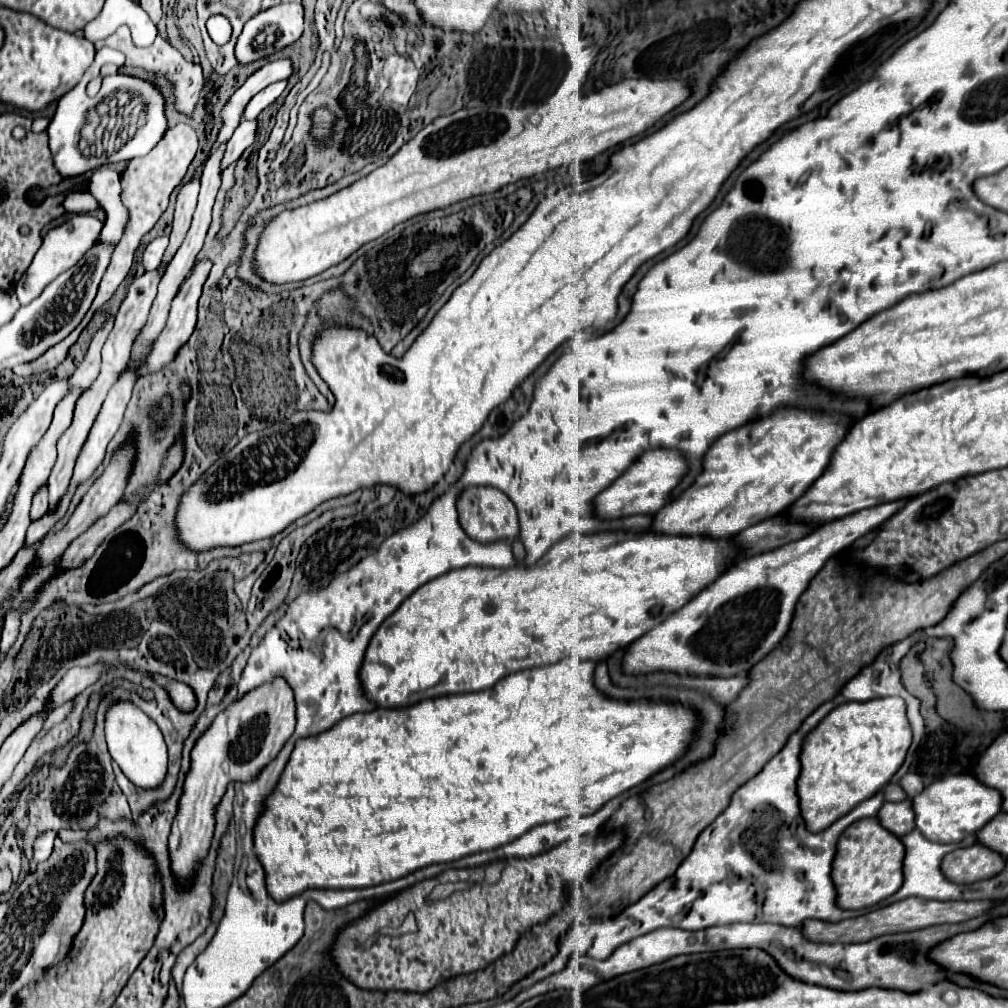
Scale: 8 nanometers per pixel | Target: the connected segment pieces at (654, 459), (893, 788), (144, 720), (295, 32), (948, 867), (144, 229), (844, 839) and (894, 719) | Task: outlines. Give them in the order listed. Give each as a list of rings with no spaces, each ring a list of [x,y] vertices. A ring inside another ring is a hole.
[[[650,449],[642,453],[634,465],[628,467],[626,473],[622,473],[610,489],[602,491],[596,501],[596,513],[598,517],[604,519],[614,519],[614,517],[626,517],[626,515],[638,515],[638,513],[658,513],[662,507],[668,505],[672,489],[682,481],[682,477],[688,473],[686,457],[674,449]]]
[[[894,783],[886,785],[886,787],[882,789],[882,793],[884,793],[884,799],[886,799],[886,801],[902,801],[902,799],[906,799],[904,789],[902,789],[900,785],[894,785]]]
[[[116,703],[106,713],[106,743],[122,773],[140,789],[158,789],[166,779],[168,751],[158,725],[132,703]]]
[[[280,3],[270,9],[256,13],[246,25],[236,43],[236,59],[238,63],[250,63],[262,57],[268,57],[302,37],[304,31],[304,7],[300,3]]]
[[[980,843],[966,849],[956,849],[942,861],[942,873],[952,883],[974,883],[990,879],[994,873],[1002,873],[1004,867],[1006,859]]]
[[[176,125],[176,127],[168,129],[166,137],[146,157],[136,157],[128,163],[126,171],[122,173],[122,203],[126,205],[126,209],[130,213],[130,221],[126,223],[126,233],[122,235],[122,241],[114,249],[114,257],[102,277],[102,285],[98,285],[98,293],[92,301],[90,313],[96,311],[100,305],[104,305],[114,295],[114,291],[124,281],[124,277],[128,275],[128,271],[132,267],[134,251],[140,245],[140,239],[156,225],[160,215],[166,211],[168,197],[182,183],[182,179],[196,155],[196,149],[198,149],[198,137],[196,137],[194,129],[190,125]]]
[[[866,817],[852,823],[838,839],[838,851],[832,863],[832,879],[838,889],[838,907],[862,909],[880,903],[896,893],[904,883],[902,861],[906,847],[888,829],[880,825],[876,817]]]
[[[900,697],[872,699],[868,703],[844,703],[834,711],[830,711],[830,715],[824,717],[810,731],[810,735],[806,735],[800,755],[802,771],[798,777],[798,797],[808,831],[820,833],[828,829],[836,819],[846,815],[860,801],[880,791],[902,767],[910,745],[912,745],[912,727],[906,717],[906,703]]]

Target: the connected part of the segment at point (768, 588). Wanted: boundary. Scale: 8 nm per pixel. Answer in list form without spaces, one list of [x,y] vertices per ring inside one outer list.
[[[894,501],[894,505],[878,505],[878,509],[862,509],[862,513],[852,513],[850,517],[818,525],[798,541],[734,563],[732,569],[714,581],[714,585],[708,585],[698,593],[690,605],[672,613],[662,625],[634,641],[634,645],[628,645],[626,655],[622,657],[622,671],[676,671],[730,677],[752,669],[782,641],[798,597],[822,565],[850,547],[858,537],[886,523],[906,503],[908,501]]]

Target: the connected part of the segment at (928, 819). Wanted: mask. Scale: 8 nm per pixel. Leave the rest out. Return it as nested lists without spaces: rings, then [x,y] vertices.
[[[948,775],[924,787],[924,791],[912,799],[916,813],[916,827],[922,835],[936,843],[960,843],[968,835],[976,835],[988,821],[1002,811],[1002,793],[986,787],[974,775]]]

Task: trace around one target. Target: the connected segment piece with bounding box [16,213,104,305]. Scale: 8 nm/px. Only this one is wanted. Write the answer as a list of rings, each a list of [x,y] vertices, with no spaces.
[[[82,213],[82,215],[72,215],[64,225],[48,231],[48,235],[44,237],[44,243],[38,249],[32,265],[24,273],[22,281],[16,285],[16,295],[18,295],[20,305],[26,305],[26,303],[34,301],[44,291],[44,287],[48,283],[52,283],[66,269],[74,267],[86,255],[86,249],[90,249],[90,245],[94,245],[94,241],[98,239],[98,233],[102,231],[102,225],[104,223],[100,219],[96,219],[94,215]]]

